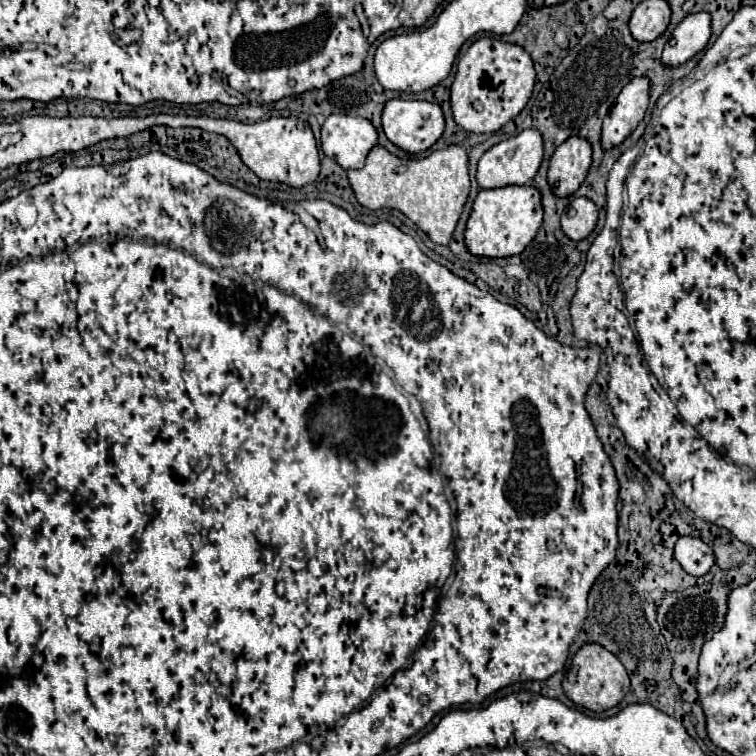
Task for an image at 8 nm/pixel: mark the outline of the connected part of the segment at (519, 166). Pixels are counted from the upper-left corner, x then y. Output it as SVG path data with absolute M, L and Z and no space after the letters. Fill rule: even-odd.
M525 129L517 137L501 141L483 153L477 165L479 189L497 189L503 185L531 185L543 159L543 141L537 129Z

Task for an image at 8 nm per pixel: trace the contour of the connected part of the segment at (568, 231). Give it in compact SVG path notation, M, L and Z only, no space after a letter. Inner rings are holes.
M587 197L573 199L573 203L561 215L563 233L573 241L585 239L595 229L595 225L597 225L597 207Z

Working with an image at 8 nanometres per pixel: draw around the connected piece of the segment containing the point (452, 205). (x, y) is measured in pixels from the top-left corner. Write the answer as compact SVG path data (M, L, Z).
M375 145L367 155L365 167L359 171L347 171L347 179L359 205L373 211L399 209L421 231L425 231L433 243L447 245L469 195L467 151L461 145L451 145L433 151L425 159L399 159Z

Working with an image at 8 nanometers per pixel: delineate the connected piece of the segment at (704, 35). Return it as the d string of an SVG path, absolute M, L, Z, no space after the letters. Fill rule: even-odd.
M709 13L687 15L673 31L671 39L663 49L663 65L685 65L695 53L707 47L711 37L711 17Z

